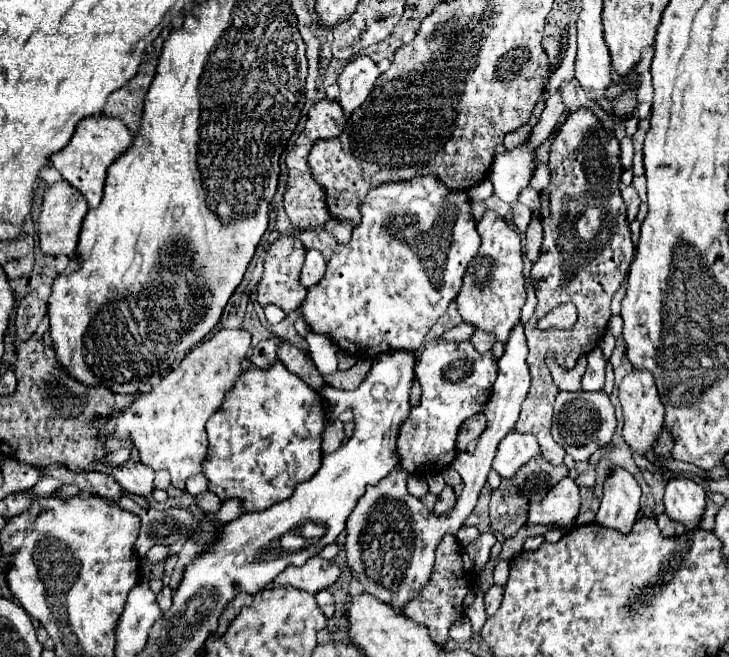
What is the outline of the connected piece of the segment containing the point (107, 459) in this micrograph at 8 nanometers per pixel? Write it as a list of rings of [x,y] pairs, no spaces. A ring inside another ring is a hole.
[[[121,448],[117,451],[108,453],[105,457],[102,458],[104,463],[109,464],[122,464],[130,458],[130,449]]]

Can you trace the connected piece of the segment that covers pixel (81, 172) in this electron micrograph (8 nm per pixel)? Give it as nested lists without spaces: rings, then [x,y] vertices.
[[[90,116],[78,122],[76,132],[66,148],[50,156],[50,162],[56,166],[56,170],[62,174],[66,182],[70,182],[86,200],[90,208],[96,208],[102,200],[102,188],[106,180],[108,166],[124,154],[132,144],[132,134],[118,118],[108,116]]]

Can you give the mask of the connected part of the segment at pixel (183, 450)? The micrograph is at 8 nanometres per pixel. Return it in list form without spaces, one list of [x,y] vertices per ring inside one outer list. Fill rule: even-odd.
[[[244,328],[216,332],[212,338],[192,348],[180,366],[166,374],[150,392],[136,396],[136,400],[122,410],[114,410],[108,416],[94,416],[92,426],[98,432],[106,432],[112,422],[114,438],[132,442],[146,466],[152,470],[168,470],[172,486],[184,490],[186,480],[200,474],[204,468],[202,464],[210,446],[204,426],[242,374],[242,360],[246,358],[250,342],[252,334]]]

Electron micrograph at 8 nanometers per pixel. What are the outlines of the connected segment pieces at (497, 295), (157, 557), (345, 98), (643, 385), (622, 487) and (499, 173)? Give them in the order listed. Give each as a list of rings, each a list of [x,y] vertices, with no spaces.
[[[494,210],[484,212],[482,220],[478,222],[478,234],[482,238],[482,244],[476,258],[472,258],[466,268],[456,306],[466,324],[494,334],[498,342],[506,344],[510,330],[520,322],[520,308],[526,302],[522,240],[520,234],[516,234]]]
[[[152,546],[148,552],[146,552],[146,558],[150,564],[156,564],[156,562],[166,562],[170,558],[170,548],[168,546]]]
[[[358,56],[348,62],[338,76],[340,86],[340,106],[344,112],[354,112],[372,92],[380,70],[370,56]]]
[[[632,370],[620,382],[618,390],[620,390],[620,404],[622,404],[622,414],[624,414],[622,436],[624,436],[624,440],[626,440],[626,444],[630,446],[632,452],[636,452],[640,456],[646,456],[646,452],[656,448],[658,436],[662,432],[662,422],[664,422],[664,406],[658,398],[654,378],[652,378],[650,372]]]
[[[620,466],[610,468],[604,480],[604,498],[596,514],[596,522],[606,528],[630,532],[640,510],[640,486],[630,472]]]
[[[520,144],[506,154],[498,154],[490,168],[490,182],[494,184],[494,194],[500,200],[512,204],[518,200],[522,188],[528,186],[534,172],[534,156],[536,152],[528,148],[528,144]]]

